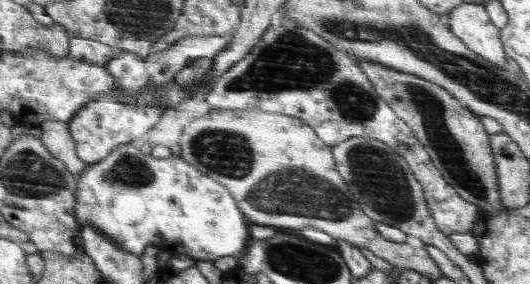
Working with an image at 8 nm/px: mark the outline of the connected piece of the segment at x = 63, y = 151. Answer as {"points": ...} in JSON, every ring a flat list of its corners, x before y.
{"points":[[47,120,42,127,43,141,51,153,63,160,72,172,80,175,89,167,90,164,80,158,70,122]]}

